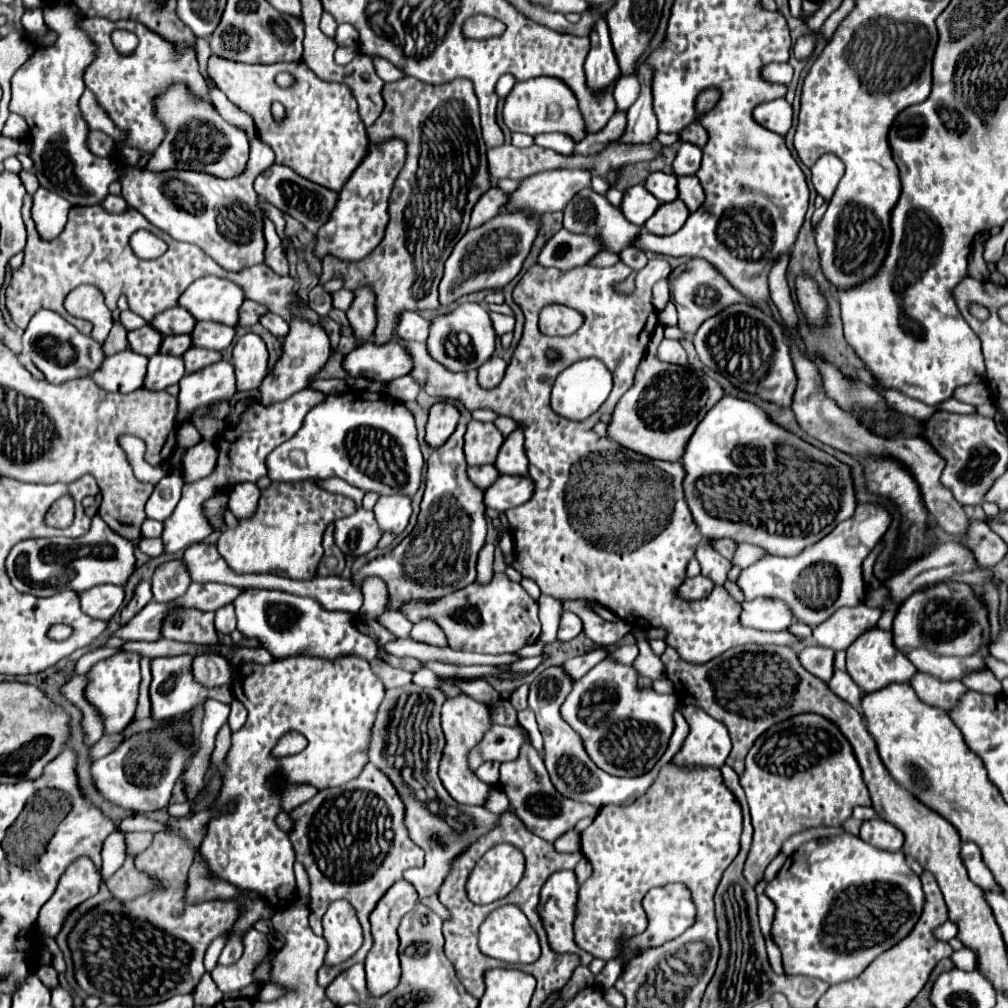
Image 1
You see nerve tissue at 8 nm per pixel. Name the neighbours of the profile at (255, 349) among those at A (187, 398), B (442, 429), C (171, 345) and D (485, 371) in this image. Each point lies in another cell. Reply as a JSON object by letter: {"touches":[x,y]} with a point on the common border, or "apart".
{"A":{"touches":[234,376]},"B":"apart","C":"apart","D":"apart"}

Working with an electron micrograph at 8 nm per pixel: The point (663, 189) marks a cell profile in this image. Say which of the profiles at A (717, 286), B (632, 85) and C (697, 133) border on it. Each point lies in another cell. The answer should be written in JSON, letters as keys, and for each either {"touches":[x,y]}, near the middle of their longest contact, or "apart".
{"A":"apart","B":"apart","C":"apart"}

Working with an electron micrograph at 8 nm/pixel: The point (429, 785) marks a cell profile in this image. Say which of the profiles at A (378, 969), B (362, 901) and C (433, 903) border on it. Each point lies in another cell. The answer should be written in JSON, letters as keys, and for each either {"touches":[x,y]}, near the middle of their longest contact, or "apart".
{"A":{"touches":[412,886]},"B":{"touches":[408,834]},"C":{"touches":[428,896]}}

